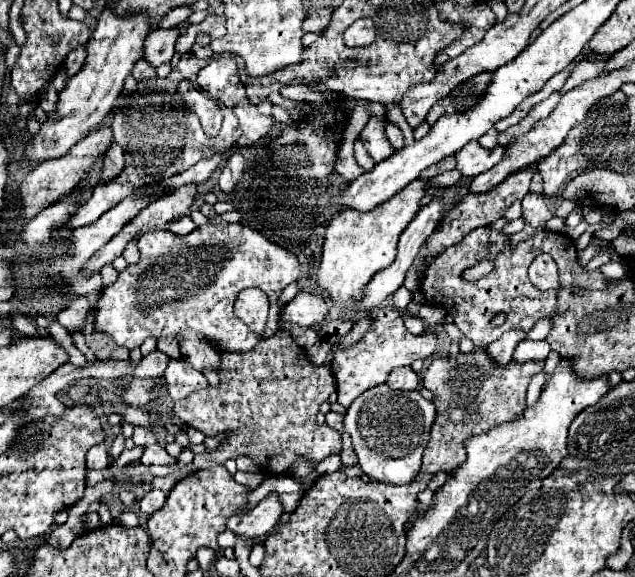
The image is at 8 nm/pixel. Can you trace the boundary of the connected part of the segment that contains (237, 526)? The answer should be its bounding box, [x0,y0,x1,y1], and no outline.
[227,493,283,537]

